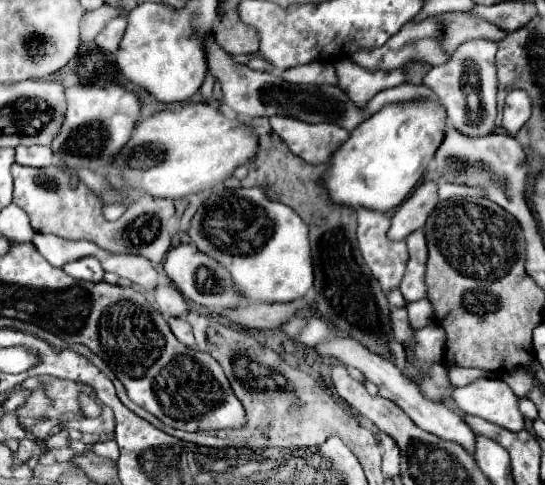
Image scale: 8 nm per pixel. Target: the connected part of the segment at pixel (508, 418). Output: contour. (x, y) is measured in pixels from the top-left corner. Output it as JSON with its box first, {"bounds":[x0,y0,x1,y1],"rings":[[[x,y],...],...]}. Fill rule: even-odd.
{"bounds":[453,379,525,431],"rings":[[[481,379],[467,387],[457,387],[453,399],[467,415],[481,417],[509,431],[523,429],[525,419],[519,411],[519,399],[501,379]]]}

